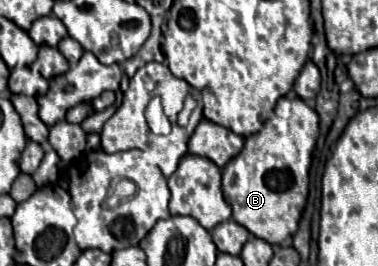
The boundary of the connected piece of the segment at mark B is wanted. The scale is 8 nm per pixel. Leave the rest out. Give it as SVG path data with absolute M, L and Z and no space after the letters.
M281 97L263 129L245 137L243 151L223 167L223 193L233 207L233 221L271 245L297 231L309 193L309 167L317 135L319 115L315 109L301 97Z

